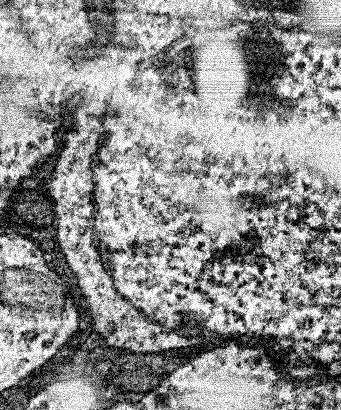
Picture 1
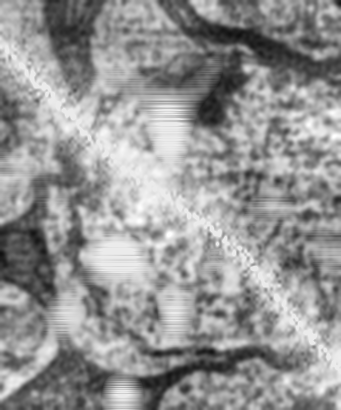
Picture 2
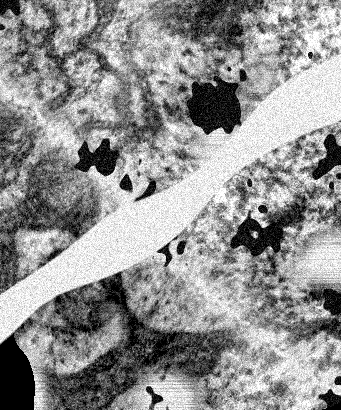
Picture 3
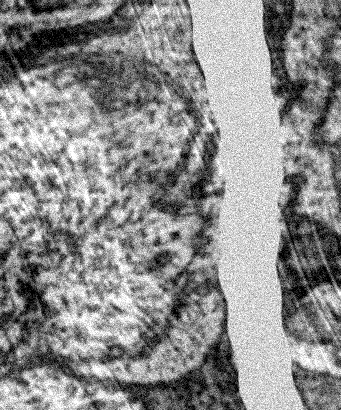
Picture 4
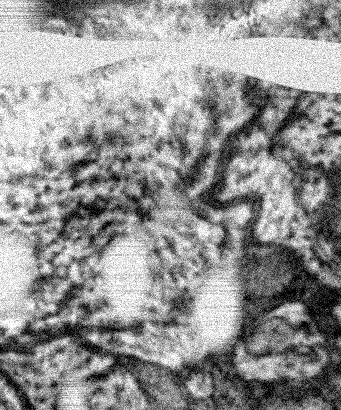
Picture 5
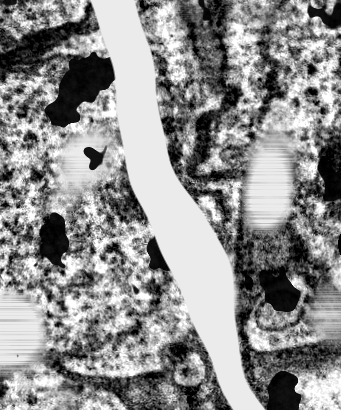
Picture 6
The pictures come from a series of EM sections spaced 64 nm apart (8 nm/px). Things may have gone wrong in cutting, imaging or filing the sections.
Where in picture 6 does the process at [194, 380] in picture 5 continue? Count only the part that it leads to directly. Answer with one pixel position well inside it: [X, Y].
[190, 369]

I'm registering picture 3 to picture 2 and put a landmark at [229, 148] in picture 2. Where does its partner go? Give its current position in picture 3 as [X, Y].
[252, 65]

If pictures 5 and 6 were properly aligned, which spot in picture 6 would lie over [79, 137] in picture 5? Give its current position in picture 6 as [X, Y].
[39, 150]

